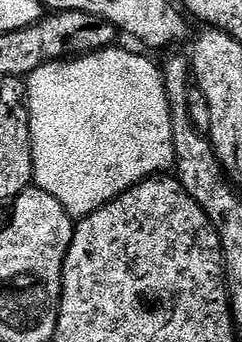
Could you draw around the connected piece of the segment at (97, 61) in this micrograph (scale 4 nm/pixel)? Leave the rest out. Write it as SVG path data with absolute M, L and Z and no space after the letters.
M101 49L98 53L87 53L64 61L48 61L40 65L27 78L27 104L29 107L29 134L33 140L33 180L36 188L47 191L47 195L55 195L59 203L69 212L69 216L80 219L99 211L107 203L111 203L119 195L123 195L131 187L141 181L164 174L174 168L173 136L171 135L171 111L165 90L165 81L161 77L161 66L152 61L144 52L132 53L129 49Z

